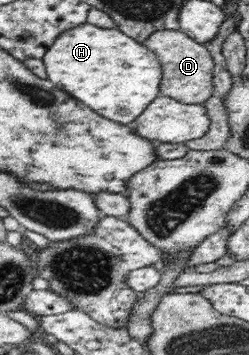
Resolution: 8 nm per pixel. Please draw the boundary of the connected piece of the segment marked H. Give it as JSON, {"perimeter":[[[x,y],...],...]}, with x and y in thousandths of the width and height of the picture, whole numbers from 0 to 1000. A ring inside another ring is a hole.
{"perimeter":[[[341,65],[241,96],[169,172],[189,220],[229,248],[341,287],[390,321],[510,349],[643,265],[647,177],[622,149],[566,124],[466,76],[426,82]]]}

